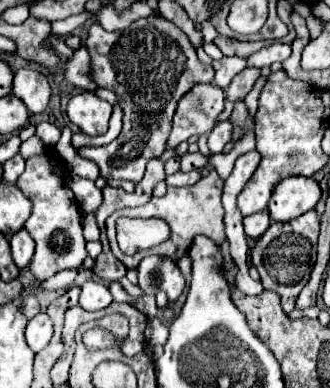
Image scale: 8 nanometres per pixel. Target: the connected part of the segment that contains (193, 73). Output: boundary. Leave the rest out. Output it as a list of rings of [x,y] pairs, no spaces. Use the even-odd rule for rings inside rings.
[[[159,16],[139,18],[121,32],[107,32],[101,24],[93,24],[85,48],[93,58],[93,80],[121,98],[125,116],[123,130],[111,144],[81,148],[79,154],[93,160],[105,180],[115,178],[139,182],[145,174],[147,162],[165,152],[171,118],[183,94],[187,94],[195,84],[211,84],[215,70],[203,66],[189,38],[175,24]]]

